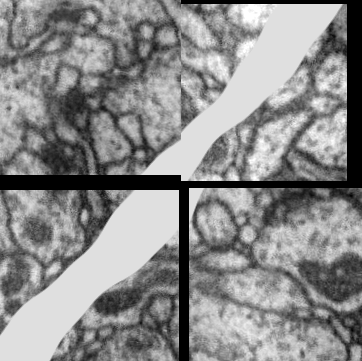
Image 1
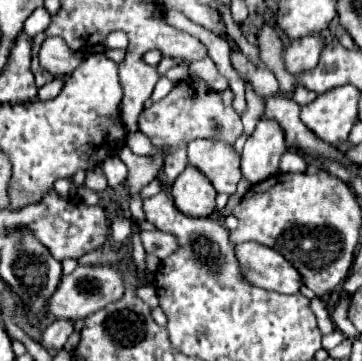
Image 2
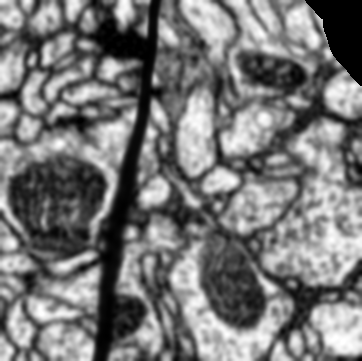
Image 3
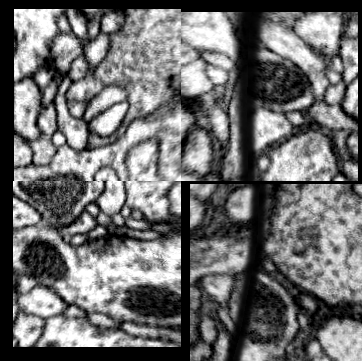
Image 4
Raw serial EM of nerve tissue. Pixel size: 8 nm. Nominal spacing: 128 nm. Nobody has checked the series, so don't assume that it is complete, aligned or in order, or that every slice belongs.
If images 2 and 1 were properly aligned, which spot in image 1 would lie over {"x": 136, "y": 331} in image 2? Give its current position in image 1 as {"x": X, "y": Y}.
{"x": 145, "y": 349}

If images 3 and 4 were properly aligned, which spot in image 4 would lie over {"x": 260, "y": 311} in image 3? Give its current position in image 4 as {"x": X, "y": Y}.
{"x": 270, "y": 313}

